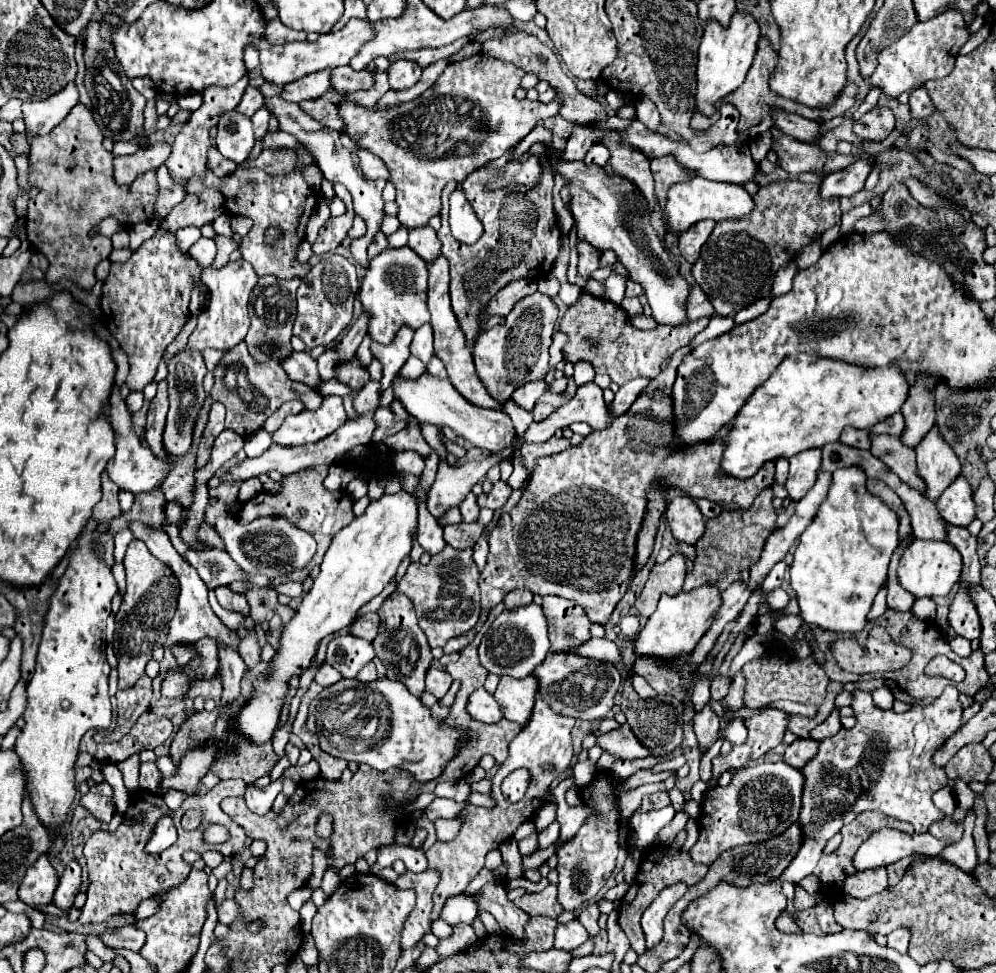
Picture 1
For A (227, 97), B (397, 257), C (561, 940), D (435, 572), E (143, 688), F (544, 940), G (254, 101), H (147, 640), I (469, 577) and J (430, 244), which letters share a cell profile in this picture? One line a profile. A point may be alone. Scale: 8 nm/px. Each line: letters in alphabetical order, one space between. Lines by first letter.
A
B
C
D I
E
F
G
H
J

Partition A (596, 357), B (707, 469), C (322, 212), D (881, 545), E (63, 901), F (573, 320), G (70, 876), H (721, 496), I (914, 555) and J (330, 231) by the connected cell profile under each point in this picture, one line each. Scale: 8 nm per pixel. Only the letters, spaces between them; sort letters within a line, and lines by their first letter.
A F
B H
C
D
E G
I
J

